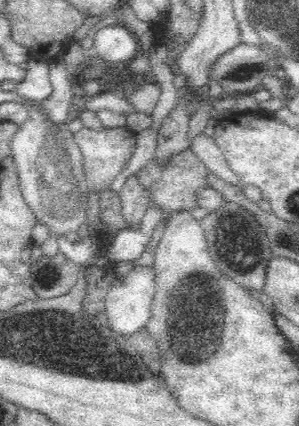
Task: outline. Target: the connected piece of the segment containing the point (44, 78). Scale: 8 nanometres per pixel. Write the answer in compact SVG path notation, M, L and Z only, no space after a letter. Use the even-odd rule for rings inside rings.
M27 61L27 75L23 79L21 85L17 85L17 93L23 99L29 101L49 101L53 97L53 83L51 83L51 75L49 75L49 65L41 63L41 61Z

